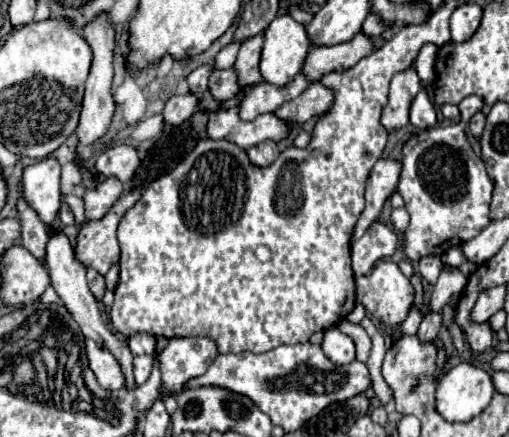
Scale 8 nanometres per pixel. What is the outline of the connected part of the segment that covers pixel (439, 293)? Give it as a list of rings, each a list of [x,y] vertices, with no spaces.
[[[444,269],[440,273],[436,285],[434,285],[434,293],[432,293],[432,299],[430,299],[430,309],[432,311],[442,309],[454,293],[464,291],[466,283],[468,283],[468,279],[460,269]]]

